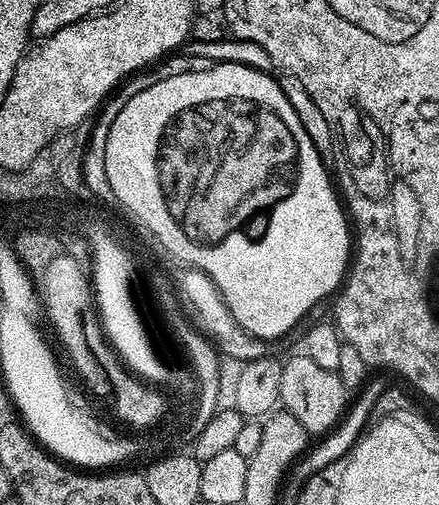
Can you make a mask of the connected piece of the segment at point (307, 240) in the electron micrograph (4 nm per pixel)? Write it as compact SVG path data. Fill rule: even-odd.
M215 62L209 70L177 74L149 86L149 90L141 90L141 94L133 94L133 98L129 98L125 106L121 106L121 114L117 114L113 126L109 126L107 139L107 180L117 189L121 199L135 212L140 212L145 224L158 230L159 237L165 238L165 242L173 246L173 250L180 252L189 266L195 262L200 263L200 273L207 268L202 275L219 287L218 295L227 304L237 324L254 337L268 342L275 342L278 336L285 335L293 326L295 328L302 316L319 300L327 300L344 283L345 273L349 268L353 236L349 231L344 205L333 187L329 172L327 177L323 164L324 157L319 155L313 142L309 142L309 134L305 134L301 118L293 114L293 106L289 106L289 98L285 98L285 94L279 89L278 79L244 64Z

